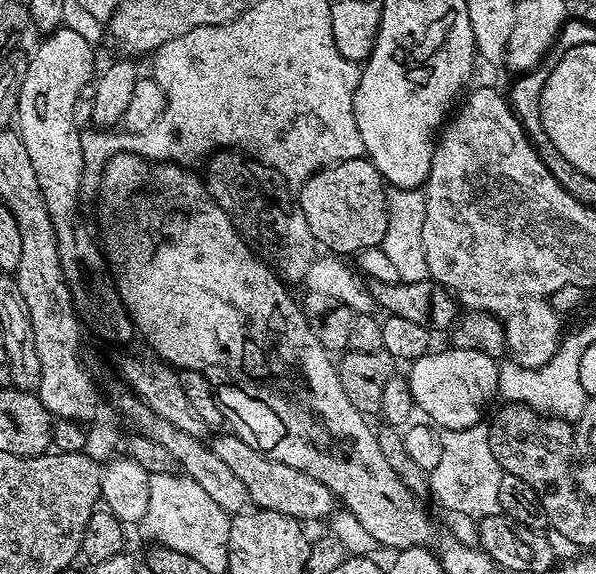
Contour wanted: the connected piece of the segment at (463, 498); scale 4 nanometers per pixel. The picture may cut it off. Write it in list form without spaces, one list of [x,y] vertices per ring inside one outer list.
[[[483,422],[465,430],[443,432],[441,462],[437,462],[429,474],[430,493],[439,499],[441,507],[448,508],[459,516],[482,518],[500,515],[499,491],[505,473],[490,450],[489,438],[490,430]]]

